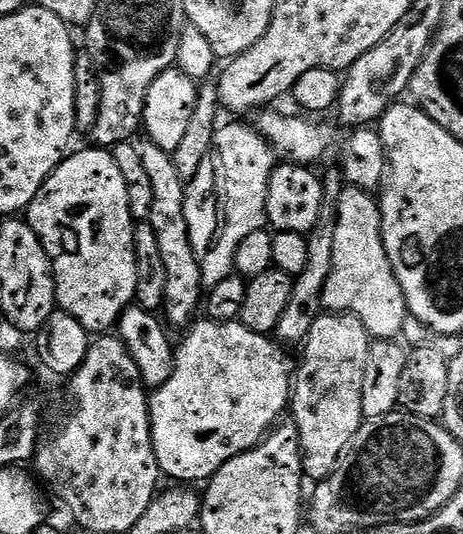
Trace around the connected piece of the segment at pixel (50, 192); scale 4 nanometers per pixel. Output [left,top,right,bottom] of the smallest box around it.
[26,148,138,336]

